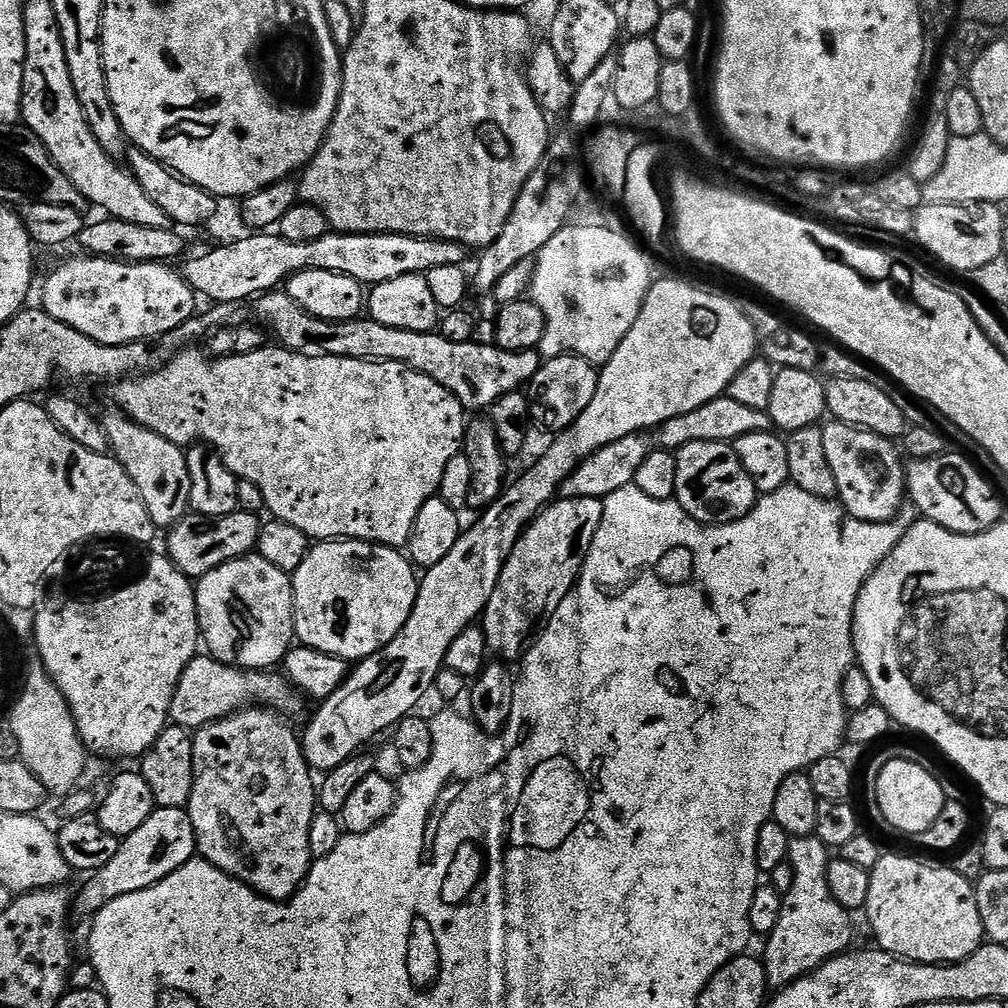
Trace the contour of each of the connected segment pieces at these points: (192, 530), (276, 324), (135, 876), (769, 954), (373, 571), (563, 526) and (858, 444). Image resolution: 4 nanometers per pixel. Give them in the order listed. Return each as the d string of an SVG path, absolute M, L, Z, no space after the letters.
M232 512L229 516L189 514L167 529L166 555L183 576L199 578L231 560L238 560L253 551L260 537L261 517L255 512Z
M284 290L265 292L255 304L257 318L265 324L263 327L269 333L272 331L276 335L275 343L279 347L310 358L340 356L355 360L397 360L434 378L438 386L446 386L446 390L458 398L465 410L491 409L498 398L521 391L530 384L542 363L542 357L536 350L507 352L495 344L446 342L446 338L435 331L394 330L394 326L382 326L382 322L374 322L371 318L342 322L314 318L314 314L302 310L302 306L298 306L298 302L294 302L294 298L290 298Z
M153 808L150 818L134 830L134 834L123 837L118 846L118 854L106 862L97 872L91 873L84 884L84 889L74 896L74 912L80 916L95 917L114 898L122 894L134 894L162 882L174 870L186 866L197 855L196 835L187 811L183 808Z
M815 834L811 836L793 836L788 841L787 864L794 870L794 886L783 893L784 905L782 914L778 918L778 926L774 926L771 936L767 937L762 955L764 973L768 976L768 983L773 989L785 988L793 984L798 978L809 976L815 968L820 968L835 956L842 956L853 947L852 920L850 912L835 900L827 882L827 868L830 861L830 849L819 840Z
M330 540L309 547L298 570L291 573L292 613L296 623L295 639L303 647L313 648L339 660L359 662L384 649L406 626L414 610L418 572L411 559L399 548L367 544L365 540Z
M557 498L525 528L510 558L506 558L506 566L502 566L502 574L494 586L494 594L490 594L490 602L484 607L482 627L489 653L496 655L497 652L498 655L505 656L500 657L505 661L519 661L528 651L542 625L554 614L554 610L558 610L562 598L566 598L566 594L570 594L576 584L586 562L586 554L594 542L594 534L602 522L603 509L604 501L598 498Z
M840 420L823 425L827 462L834 473L837 497L845 513L854 520L882 524L895 519L906 498L907 477L897 445L884 436L852 427Z

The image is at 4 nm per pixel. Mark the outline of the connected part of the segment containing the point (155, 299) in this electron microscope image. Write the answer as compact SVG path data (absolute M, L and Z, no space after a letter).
M83 259L68 260L45 278L42 307L54 318L58 318L58 322L78 330L78 334L86 334L86 338L94 338L94 342L102 342L106 346L152 342L167 332L181 328L197 311L196 293L171 263L133 264L126 260Z

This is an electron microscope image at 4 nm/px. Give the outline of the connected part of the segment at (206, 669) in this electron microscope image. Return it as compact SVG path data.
M198 654L186 666L178 686L174 690L174 698L170 706L170 720L177 728L195 730L232 716L242 708L263 706L281 714L287 713L292 704L294 689L287 679L276 670L249 670L234 668L231 664L223 664L213 660L211 655Z

